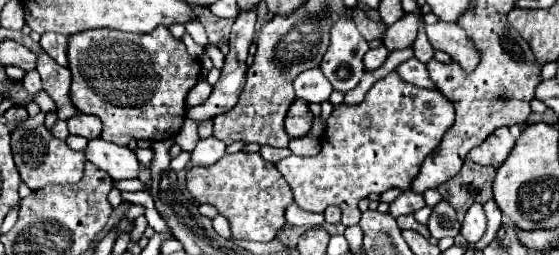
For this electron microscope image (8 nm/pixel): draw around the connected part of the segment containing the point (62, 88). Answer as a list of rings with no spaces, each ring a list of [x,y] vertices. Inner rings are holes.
[[[41,51],[41,63],[37,65],[37,71],[43,79],[43,89],[47,91],[47,95],[55,101],[57,105],[57,115],[61,121],[67,121],[75,115],[79,115],[79,111],[73,107],[71,99],[69,99],[69,85],[71,85],[71,71],[57,65],[47,53]]]

